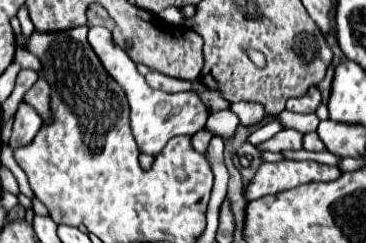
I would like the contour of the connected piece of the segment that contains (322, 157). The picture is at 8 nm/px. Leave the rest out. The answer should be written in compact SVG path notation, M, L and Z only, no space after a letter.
M302 148L301 150L298 150L298 151L284 151L282 153L288 160L316 161L318 163L322 163L322 164L330 165L330 166L336 166L341 159L331 154L327 150L323 152L311 152Z

